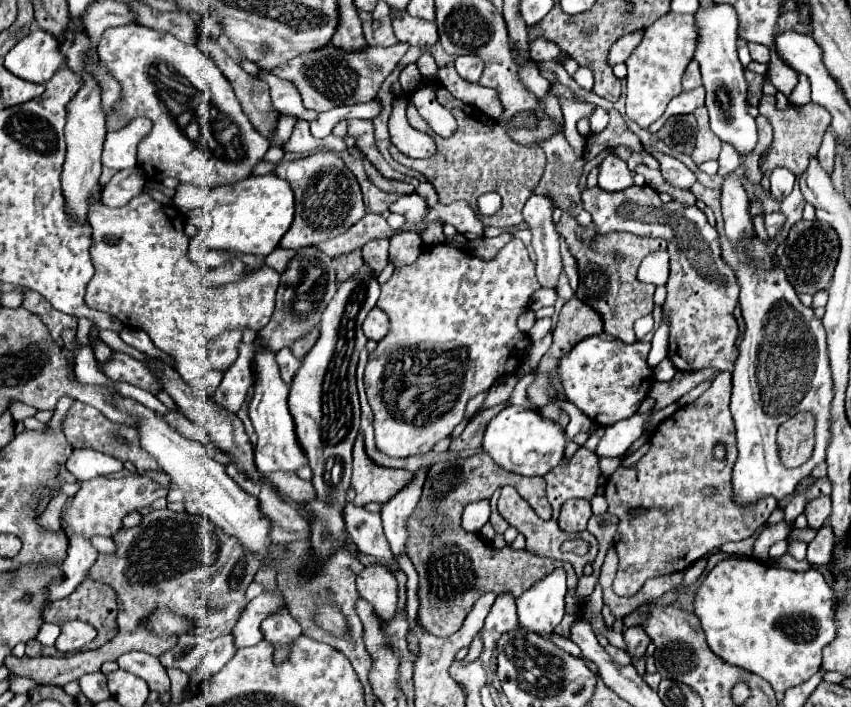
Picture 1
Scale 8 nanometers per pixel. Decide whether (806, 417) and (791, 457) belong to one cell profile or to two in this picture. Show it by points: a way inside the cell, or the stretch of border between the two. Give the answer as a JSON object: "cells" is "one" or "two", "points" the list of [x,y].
{"cells":"one","points":[[799,437],[794,447]]}

